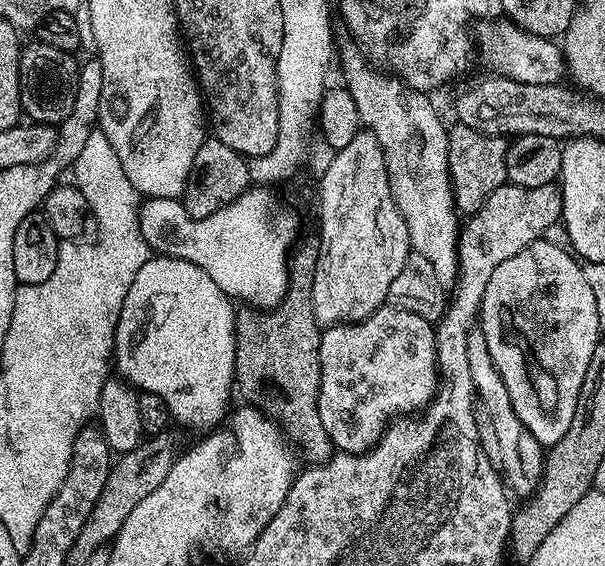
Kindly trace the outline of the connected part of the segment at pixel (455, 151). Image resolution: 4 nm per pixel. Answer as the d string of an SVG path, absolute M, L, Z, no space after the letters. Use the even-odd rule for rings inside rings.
M460 123L448 130L449 182L453 185L453 200L458 214L472 215L500 185L509 180L507 175L507 151L509 141L505 137L480 133Z

